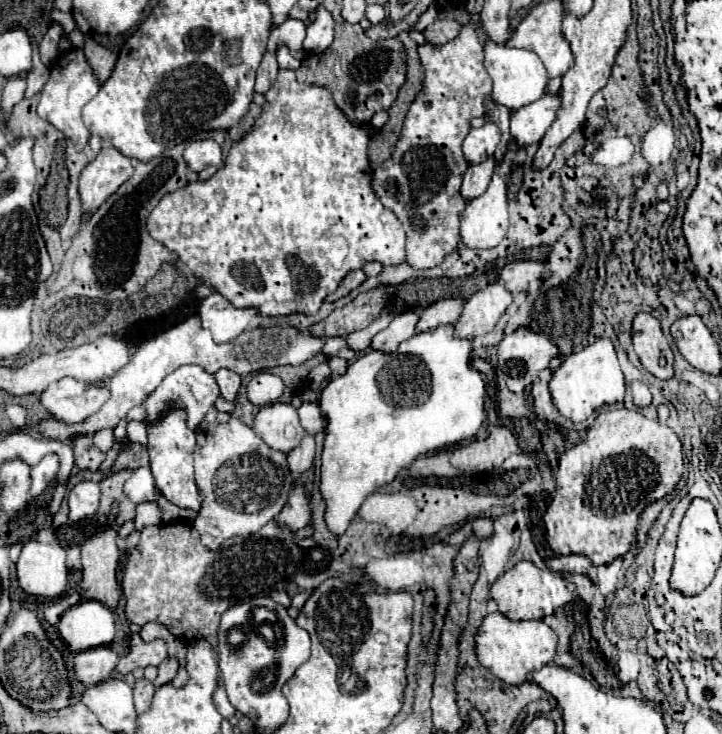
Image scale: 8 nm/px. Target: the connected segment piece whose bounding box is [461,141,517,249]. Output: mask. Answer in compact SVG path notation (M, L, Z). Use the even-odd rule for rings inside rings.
M509 141L503 159L495 163L495 171L493 171L493 177L491 177L491 183L489 183L487 191L483 195L479 195L477 199L469 201L469 205L461 213L461 241L471 249L495 247L507 233L507 227L509 227L507 183L509 183L509 175L511 175L513 167L515 167L515 155L517 155L517 145L515 145L515 141Z

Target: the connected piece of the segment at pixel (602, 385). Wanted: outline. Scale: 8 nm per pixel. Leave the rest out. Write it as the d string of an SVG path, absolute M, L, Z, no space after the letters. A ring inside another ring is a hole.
M601 337L593 345L587 345L585 349L565 357L559 371L553 373L553 379L549 381L549 389L553 395L553 403L561 409L561 415L569 417L573 423L581 423L589 413L599 409L601 403L607 405L623 403L625 377L619 367L617 351L611 339Z

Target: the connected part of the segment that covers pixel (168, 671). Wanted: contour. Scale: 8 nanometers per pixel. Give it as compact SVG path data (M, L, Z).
M167 657L167 659L159 665L159 675L157 675L157 679L155 679L155 685L169 683L169 681L175 677L177 669L179 669L179 661L177 661L175 657Z

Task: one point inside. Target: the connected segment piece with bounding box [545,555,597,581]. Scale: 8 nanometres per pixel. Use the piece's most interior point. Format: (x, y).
(574, 563)

